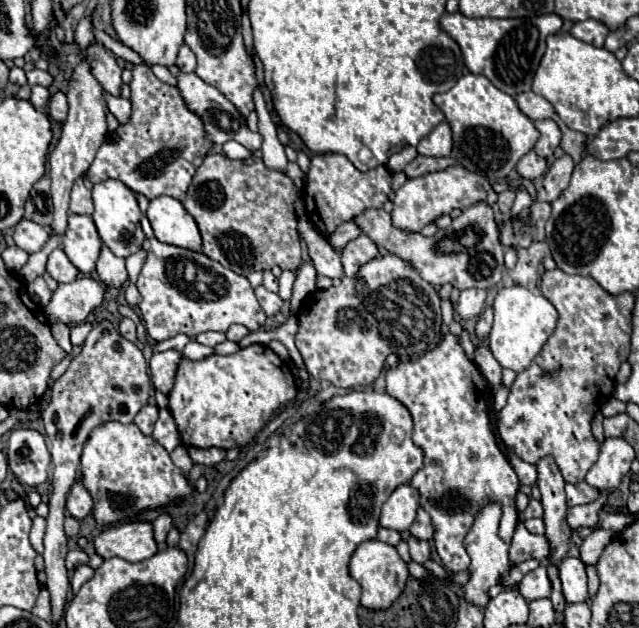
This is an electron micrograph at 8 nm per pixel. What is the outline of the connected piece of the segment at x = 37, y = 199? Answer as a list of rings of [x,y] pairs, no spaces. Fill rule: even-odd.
[[[44,176],[40,178],[26,202],[26,220],[32,220],[40,226],[50,226],[52,224],[52,192],[50,192],[50,178]]]

